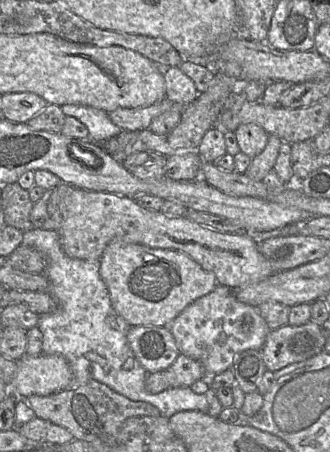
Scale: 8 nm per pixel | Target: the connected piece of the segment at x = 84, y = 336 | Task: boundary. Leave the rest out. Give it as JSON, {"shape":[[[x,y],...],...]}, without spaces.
{"shape":[[[33,228],[25,231],[22,245],[35,248],[45,257],[48,292],[56,302],[55,311],[39,316],[37,327],[43,335],[42,354],[61,355],[66,359],[74,376],[73,387],[96,380],[130,400],[152,404],[168,419],[181,411],[207,412],[206,395],[196,394],[190,387],[169,387],[156,394],[146,390],[148,372],[129,346],[127,333],[131,326],[112,306],[109,291],[99,273],[100,259],[81,260],[67,256],[61,248],[57,230]]]}

